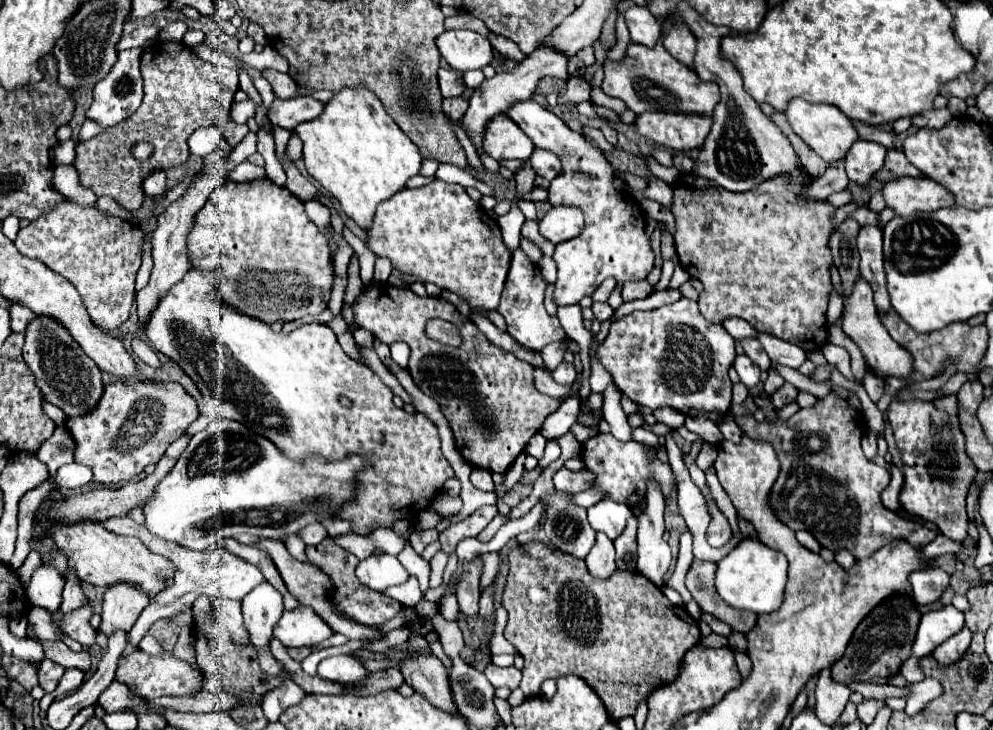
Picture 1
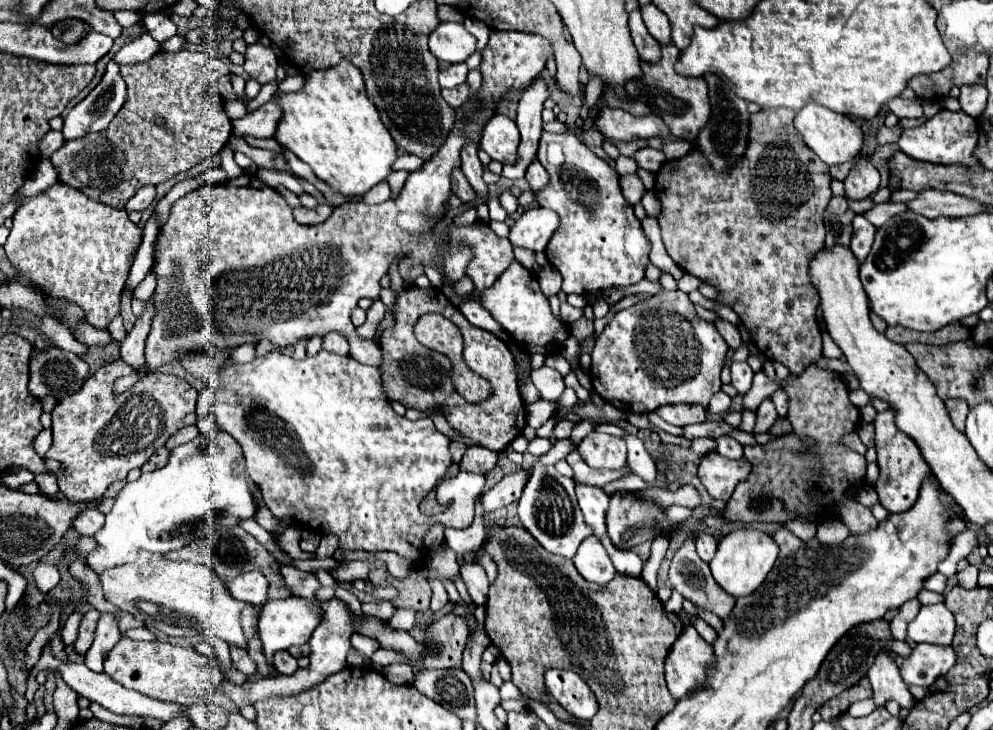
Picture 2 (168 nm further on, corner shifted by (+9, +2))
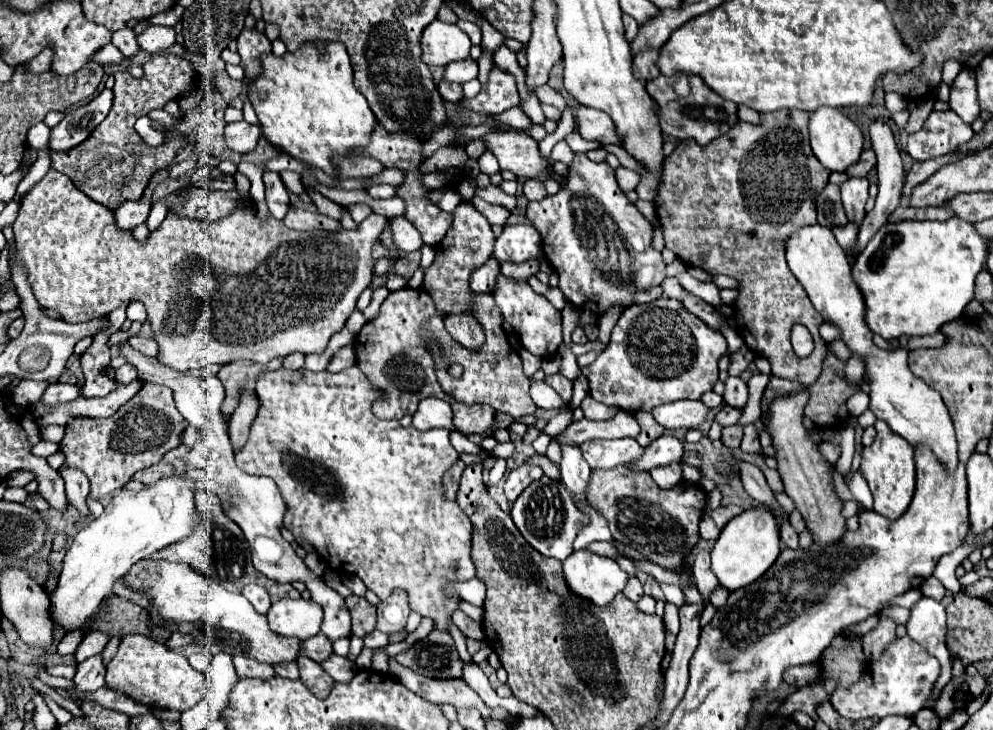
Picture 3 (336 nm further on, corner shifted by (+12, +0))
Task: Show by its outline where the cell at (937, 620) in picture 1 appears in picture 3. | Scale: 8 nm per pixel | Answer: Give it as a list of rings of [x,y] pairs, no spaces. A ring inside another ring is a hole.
[[[923,597],[921,601],[917,601],[917,603],[911,607],[911,617],[909,617],[909,621],[907,621],[905,627],[907,627],[909,637],[911,637],[913,641],[917,641],[921,647],[925,647],[925,649],[927,649],[933,657],[937,657],[939,663],[943,665],[934,689],[926,701],[926,708],[933,709],[935,701],[941,695],[943,688],[949,683],[949,681],[951,681],[951,655],[949,655],[949,651],[947,651],[947,643],[945,643],[945,639],[947,639],[947,615],[945,615],[943,605],[941,605],[939,601],[935,601],[935,599],[927,599],[927,597]]]

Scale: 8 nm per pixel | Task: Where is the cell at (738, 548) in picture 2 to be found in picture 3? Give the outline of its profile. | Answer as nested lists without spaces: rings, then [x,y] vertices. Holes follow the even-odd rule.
[[[749,509],[741,517],[729,521],[711,549],[711,571],[727,591],[737,591],[759,579],[779,555],[779,527],[769,509]]]

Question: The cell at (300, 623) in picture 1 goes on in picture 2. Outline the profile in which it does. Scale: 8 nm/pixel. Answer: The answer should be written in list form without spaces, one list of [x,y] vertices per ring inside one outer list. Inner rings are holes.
[[[288,597],[288,599],[280,599],[280,601],[268,601],[262,607],[258,627],[260,627],[260,639],[262,639],[265,657],[270,665],[269,677],[275,677],[279,674],[273,664],[274,653],[280,649],[288,649],[292,645],[308,643],[308,639],[312,637],[312,631],[316,629],[320,619],[322,619],[322,611],[316,607],[316,603],[304,603],[304,599],[296,599],[296,597]]]

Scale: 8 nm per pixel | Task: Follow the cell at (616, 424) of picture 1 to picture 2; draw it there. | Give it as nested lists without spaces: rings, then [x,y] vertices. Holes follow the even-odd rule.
[[[626,435],[624,437],[626,445],[628,445],[628,465],[632,469],[632,473],[640,475],[646,481],[654,481],[656,477],[656,465],[650,457],[650,453],[644,449],[644,443],[636,437],[636,435]]]

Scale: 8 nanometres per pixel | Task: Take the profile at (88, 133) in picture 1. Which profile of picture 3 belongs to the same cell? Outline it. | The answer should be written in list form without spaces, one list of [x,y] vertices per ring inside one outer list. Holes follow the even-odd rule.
[[[45,123],[33,125],[29,129],[29,147],[33,147],[35,151],[49,149],[49,133],[51,133],[51,129]]]

